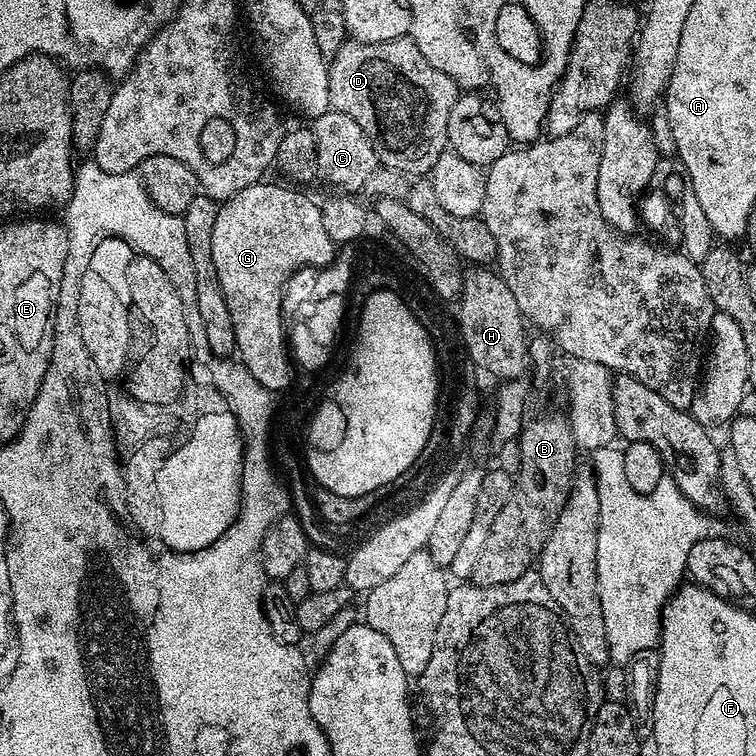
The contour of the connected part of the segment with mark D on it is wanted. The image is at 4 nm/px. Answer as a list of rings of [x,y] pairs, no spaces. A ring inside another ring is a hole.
[[[408,36],[387,40],[377,44],[346,42],[338,54],[331,57],[329,72],[329,102],[337,112],[354,118],[366,138],[373,144],[379,163],[385,168],[393,168],[405,174],[412,172],[431,173],[434,162],[448,148],[448,123],[450,109],[458,95],[458,85],[442,70],[430,66],[418,50],[418,46]]]

